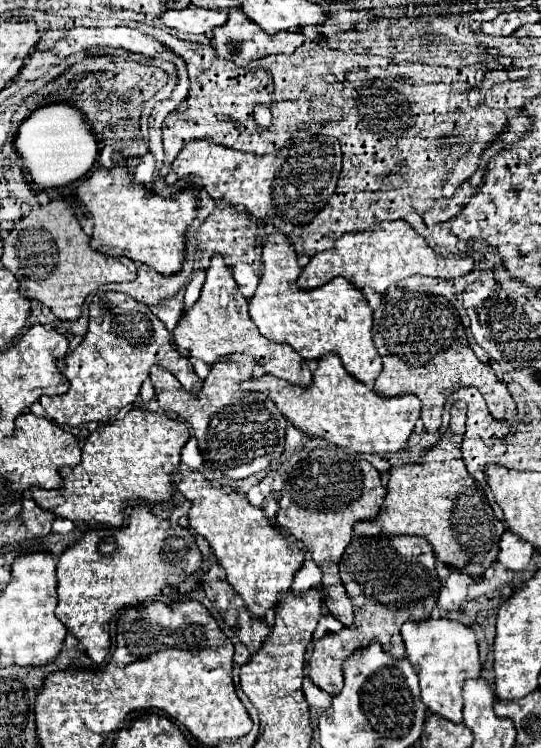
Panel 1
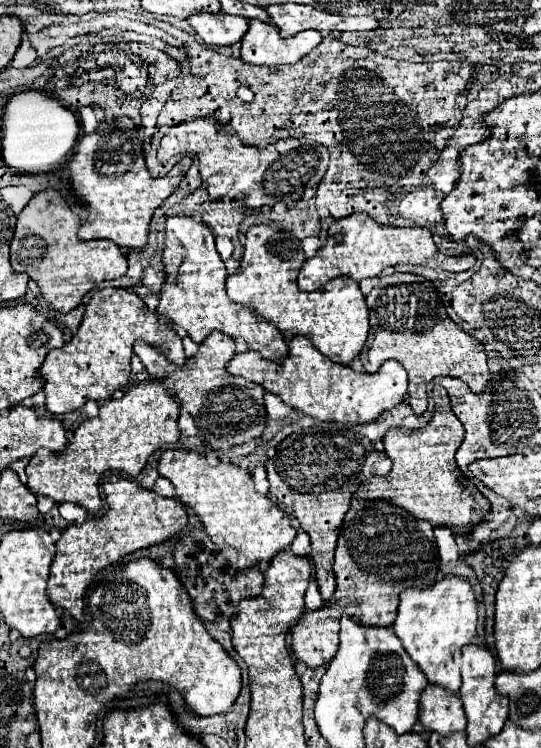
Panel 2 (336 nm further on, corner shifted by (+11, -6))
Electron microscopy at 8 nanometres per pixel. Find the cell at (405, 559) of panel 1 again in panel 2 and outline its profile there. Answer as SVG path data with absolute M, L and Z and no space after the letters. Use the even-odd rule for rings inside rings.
M354 495L340 529L334 567L336 591L332 599L322 609L306 611L290 629L294 655L308 667L326 665L336 655L342 613L364 625L388 627L396 619L402 589L434 585L440 567L434 527L388 501L370 501Z

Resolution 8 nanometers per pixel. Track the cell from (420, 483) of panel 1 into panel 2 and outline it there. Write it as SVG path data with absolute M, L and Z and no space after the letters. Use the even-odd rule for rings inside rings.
M440 385L434 387L434 403L436 403L436 411L434 411L434 417L430 419L428 427L422 427L422 429L400 427L400 429L390 429L384 435L384 449L386 449L386 453L394 465L392 465L388 475L372 477L372 479L364 481L358 487L356 495L360 499L386 499L386 501L410 511L414 517L430 521L436 527L438 525L450 525L454 529L454 533L470 533L472 527L478 525L486 517L486 513L490 511L490 501L476 489L476 485L456 465L454 455L456 455L456 451L464 439L464 427L458 421L458 417L452 413L448 393Z

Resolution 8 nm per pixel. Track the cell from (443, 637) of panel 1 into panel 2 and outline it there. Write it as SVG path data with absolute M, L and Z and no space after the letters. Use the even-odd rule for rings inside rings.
M448 575L426 589L404 589L400 593L398 617L394 631L400 637L406 653L416 661L430 683L450 691L462 687L462 647L472 643L476 635L476 595L466 577Z

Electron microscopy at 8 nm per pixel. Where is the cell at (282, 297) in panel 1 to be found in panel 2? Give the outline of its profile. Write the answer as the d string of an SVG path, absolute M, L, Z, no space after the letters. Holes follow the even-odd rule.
M268 225L250 227L240 259L240 269L226 279L228 297L236 303L250 305L258 315L274 323L280 331L306 335L316 349L328 359L348 365L362 351L368 337L368 307L354 279L334 279L320 291L300 291L296 275L306 260L298 237ZM340 281L346 281L340 287Z

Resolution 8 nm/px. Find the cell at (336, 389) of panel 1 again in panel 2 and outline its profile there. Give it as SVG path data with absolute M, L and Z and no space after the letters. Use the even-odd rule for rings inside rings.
M294 335L290 341L288 357L280 363L264 359L260 353L252 349L234 355L228 363L228 371L236 377L252 379L254 373L262 377L260 385L278 395L286 405L302 411L304 415L322 419L322 421L338 421L338 423L368 423L376 421L384 409L396 407L408 389L408 375L400 363L394 359L386 359L376 373L354 371L350 365L340 365L324 357L308 337Z

